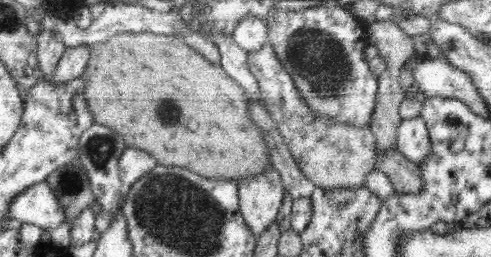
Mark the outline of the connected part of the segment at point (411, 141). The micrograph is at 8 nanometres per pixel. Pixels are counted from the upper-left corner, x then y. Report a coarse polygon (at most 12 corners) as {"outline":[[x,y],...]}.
{"outline":[[417,116],[402,120],[397,150],[420,164],[431,142],[426,123]]}

